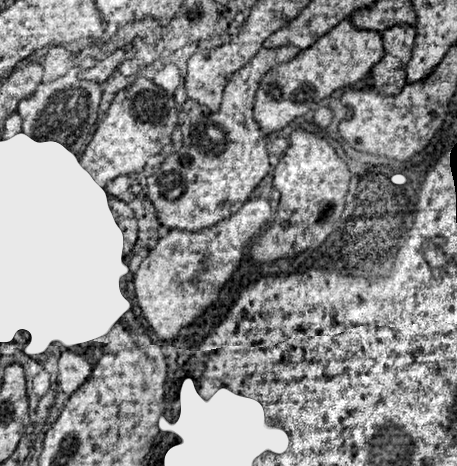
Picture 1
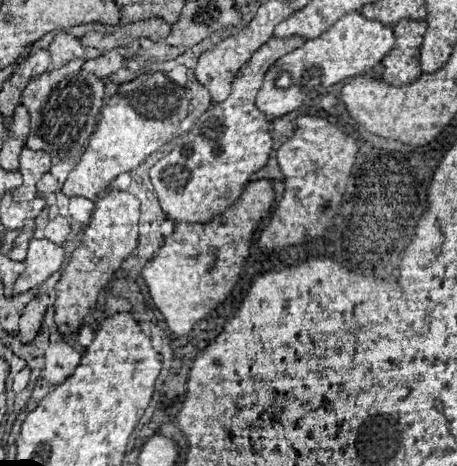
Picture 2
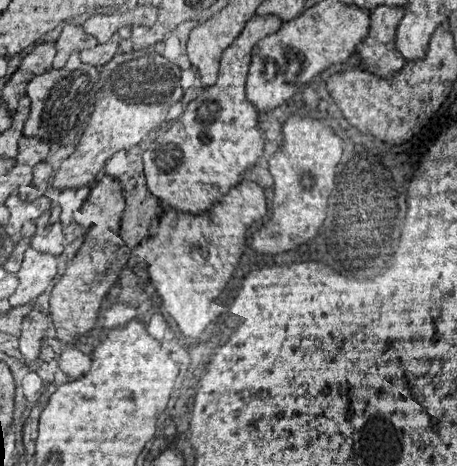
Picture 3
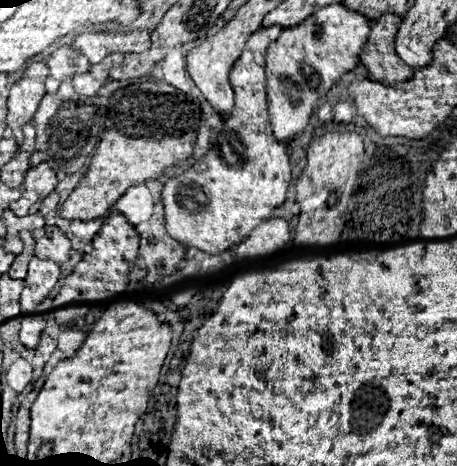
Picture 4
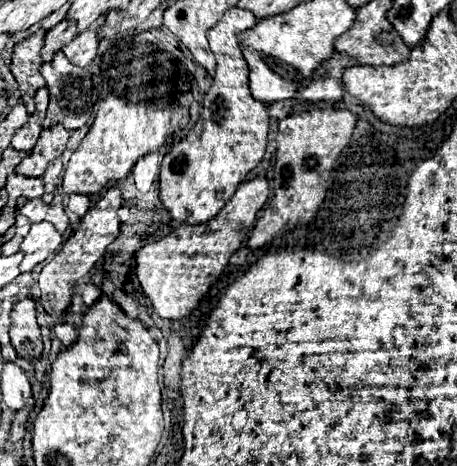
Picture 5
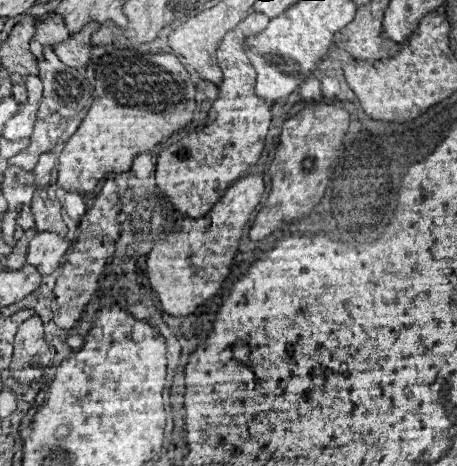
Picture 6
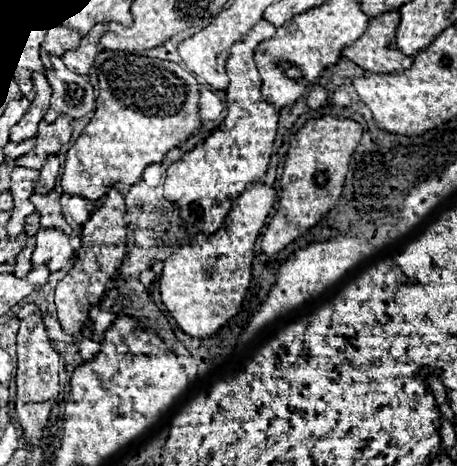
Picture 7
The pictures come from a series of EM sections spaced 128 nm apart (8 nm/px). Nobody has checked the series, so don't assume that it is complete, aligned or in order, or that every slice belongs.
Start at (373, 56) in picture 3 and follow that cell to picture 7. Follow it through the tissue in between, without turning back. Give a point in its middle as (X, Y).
(377, 52)

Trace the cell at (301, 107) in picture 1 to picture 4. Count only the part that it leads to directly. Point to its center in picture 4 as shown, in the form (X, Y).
(306, 63)

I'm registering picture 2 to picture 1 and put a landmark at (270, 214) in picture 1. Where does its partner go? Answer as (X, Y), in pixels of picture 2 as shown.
(277, 201)

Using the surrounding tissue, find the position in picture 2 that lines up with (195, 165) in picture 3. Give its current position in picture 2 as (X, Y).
(204, 175)

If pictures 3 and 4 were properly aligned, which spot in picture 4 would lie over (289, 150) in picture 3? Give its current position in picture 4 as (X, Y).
(318, 178)

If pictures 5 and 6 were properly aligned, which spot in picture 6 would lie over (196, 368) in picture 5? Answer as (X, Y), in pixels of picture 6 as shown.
(203, 367)

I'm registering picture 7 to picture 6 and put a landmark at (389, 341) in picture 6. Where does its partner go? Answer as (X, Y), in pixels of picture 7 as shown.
(378, 326)

